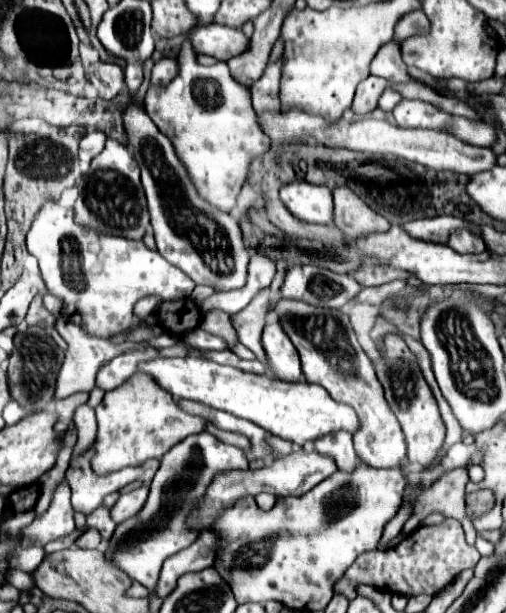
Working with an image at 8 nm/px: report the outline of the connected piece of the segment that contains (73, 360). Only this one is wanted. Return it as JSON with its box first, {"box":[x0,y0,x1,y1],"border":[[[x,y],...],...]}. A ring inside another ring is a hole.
{"box":[56,315,177,399],"border":[[[62,315],[59,316],[58,323],[56,323],[56,330],[68,341],[66,361],[64,361],[64,365],[62,365],[60,373],[58,373],[58,381],[56,381],[56,399],[64,399],[64,397],[70,397],[70,395],[80,393],[80,391],[90,393],[90,391],[94,389],[94,379],[96,379],[96,373],[98,373],[100,365],[102,365],[104,361],[114,359],[114,357],[120,355],[122,351],[128,351],[128,349],[145,349],[148,346],[161,349],[171,347],[177,343],[176,337],[166,332],[149,341],[143,341],[141,343],[128,341],[122,345],[112,345],[108,339],[96,339],[96,337],[86,335],[78,325],[74,325],[72,321],[64,319]]]}

